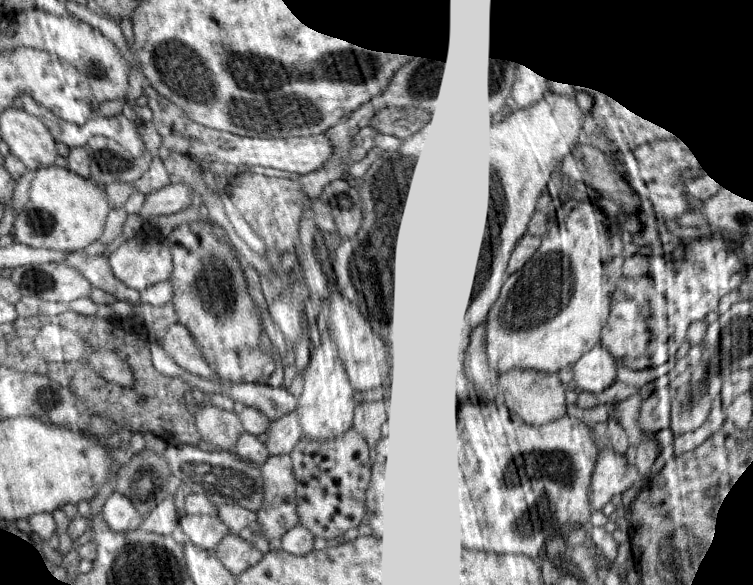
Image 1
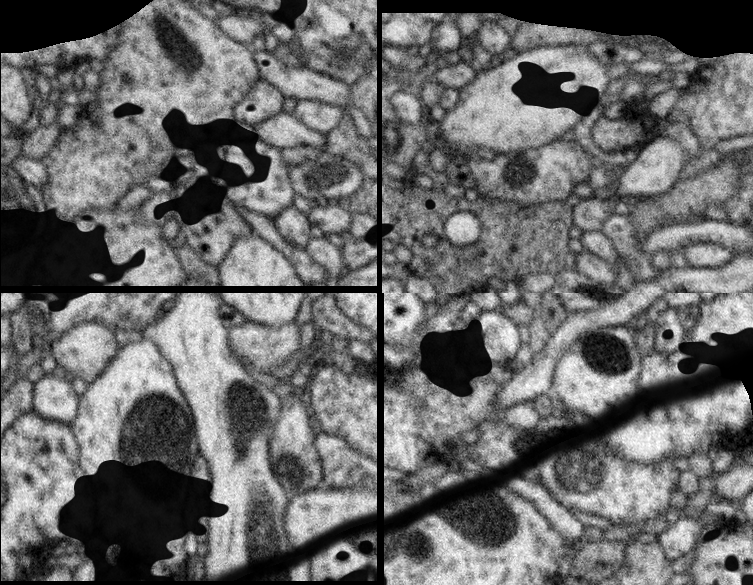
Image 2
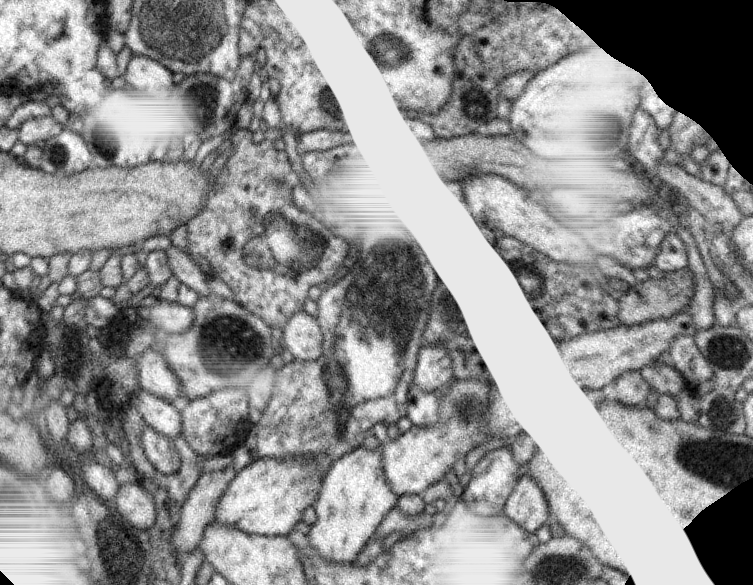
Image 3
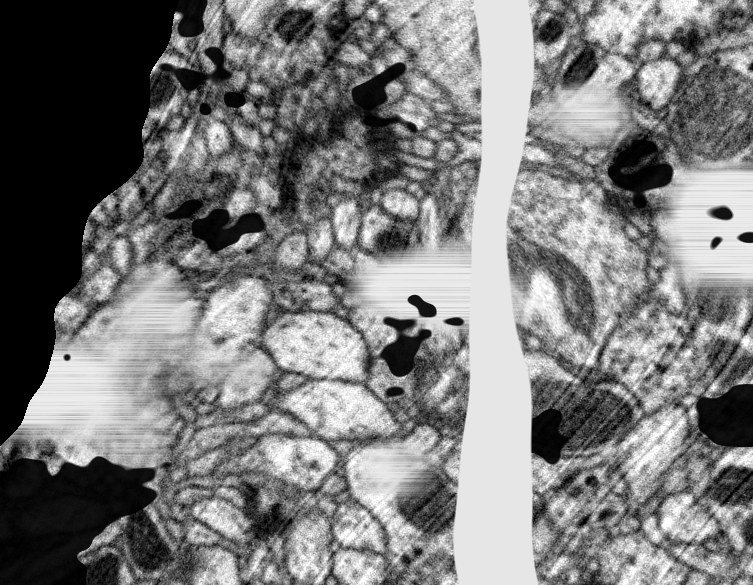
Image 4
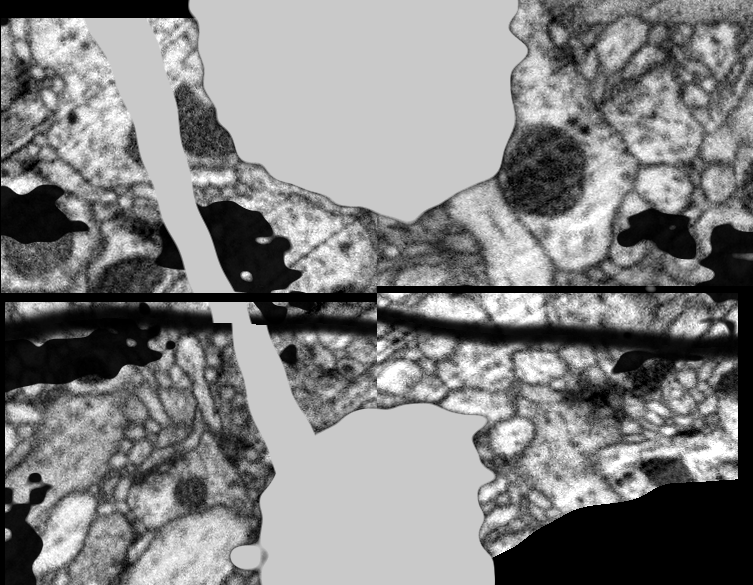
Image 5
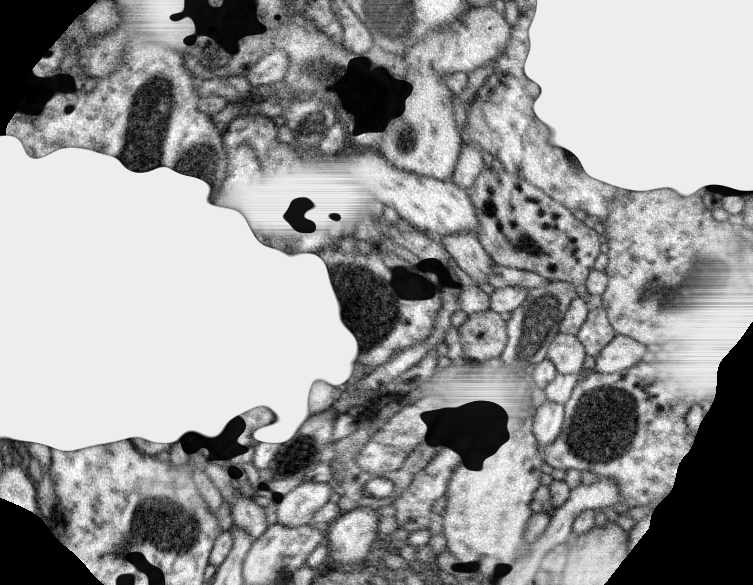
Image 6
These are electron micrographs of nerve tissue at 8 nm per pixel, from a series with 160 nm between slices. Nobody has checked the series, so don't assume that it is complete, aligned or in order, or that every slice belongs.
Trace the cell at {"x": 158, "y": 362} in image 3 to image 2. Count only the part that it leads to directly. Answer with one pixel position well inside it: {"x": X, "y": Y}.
{"x": 334, "y": 219}

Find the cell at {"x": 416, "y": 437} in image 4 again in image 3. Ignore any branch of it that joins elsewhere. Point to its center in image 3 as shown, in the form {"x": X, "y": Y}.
{"x": 421, "y": 407}

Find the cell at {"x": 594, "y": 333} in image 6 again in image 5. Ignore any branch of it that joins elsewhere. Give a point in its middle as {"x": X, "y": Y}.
{"x": 507, "y": 439}

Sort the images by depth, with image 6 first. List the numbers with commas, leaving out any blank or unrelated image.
6, 1, 2, 5, 4, 3

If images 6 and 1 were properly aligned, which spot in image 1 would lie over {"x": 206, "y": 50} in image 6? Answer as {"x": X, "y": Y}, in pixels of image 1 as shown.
{"x": 402, "y": 92}

